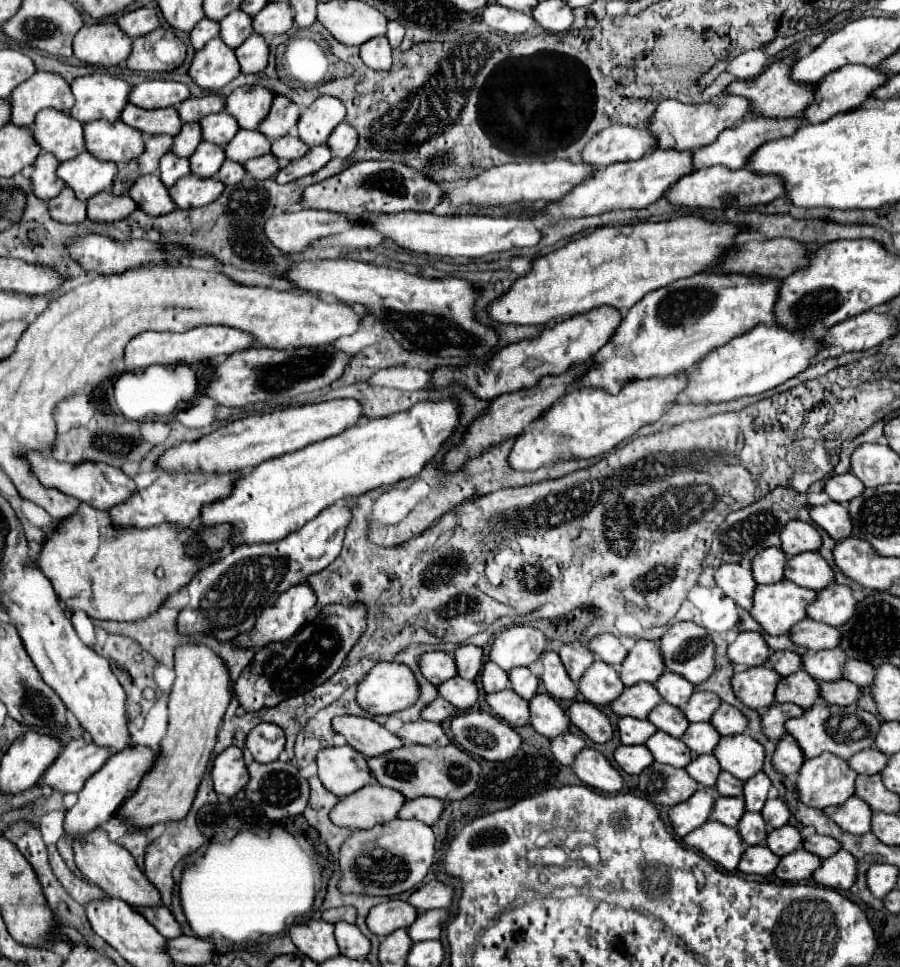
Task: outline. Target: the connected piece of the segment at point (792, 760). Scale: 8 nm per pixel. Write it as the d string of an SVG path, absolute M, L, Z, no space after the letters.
M786 736L786 738L782 738L778 742L778 748L776 748L774 758L772 758L772 764L784 776L796 778L804 760L806 758L802 758L802 750L798 750L798 742L794 742L794 738Z

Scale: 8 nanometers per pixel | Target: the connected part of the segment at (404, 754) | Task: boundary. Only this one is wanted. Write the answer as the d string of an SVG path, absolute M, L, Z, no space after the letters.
M408 744L388 754L370 758L368 764L378 784L402 792L408 800L418 796L434 796L448 802L464 800L470 794L474 794L474 790L478 788L478 778L482 774L482 766L456 744L448 746Z

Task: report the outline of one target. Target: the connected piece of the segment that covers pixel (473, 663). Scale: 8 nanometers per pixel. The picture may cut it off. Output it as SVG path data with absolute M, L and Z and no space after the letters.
M460 646L454 652L454 660L458 666L458 676L466 678L466 680L476 680L480 670L482 670L482 648L478 646Z

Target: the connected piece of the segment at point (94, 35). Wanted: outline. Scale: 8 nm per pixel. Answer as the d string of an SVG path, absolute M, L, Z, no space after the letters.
M114 22L84 26L74 36L74 56L86 64L116 66L130 56L132 40Z

